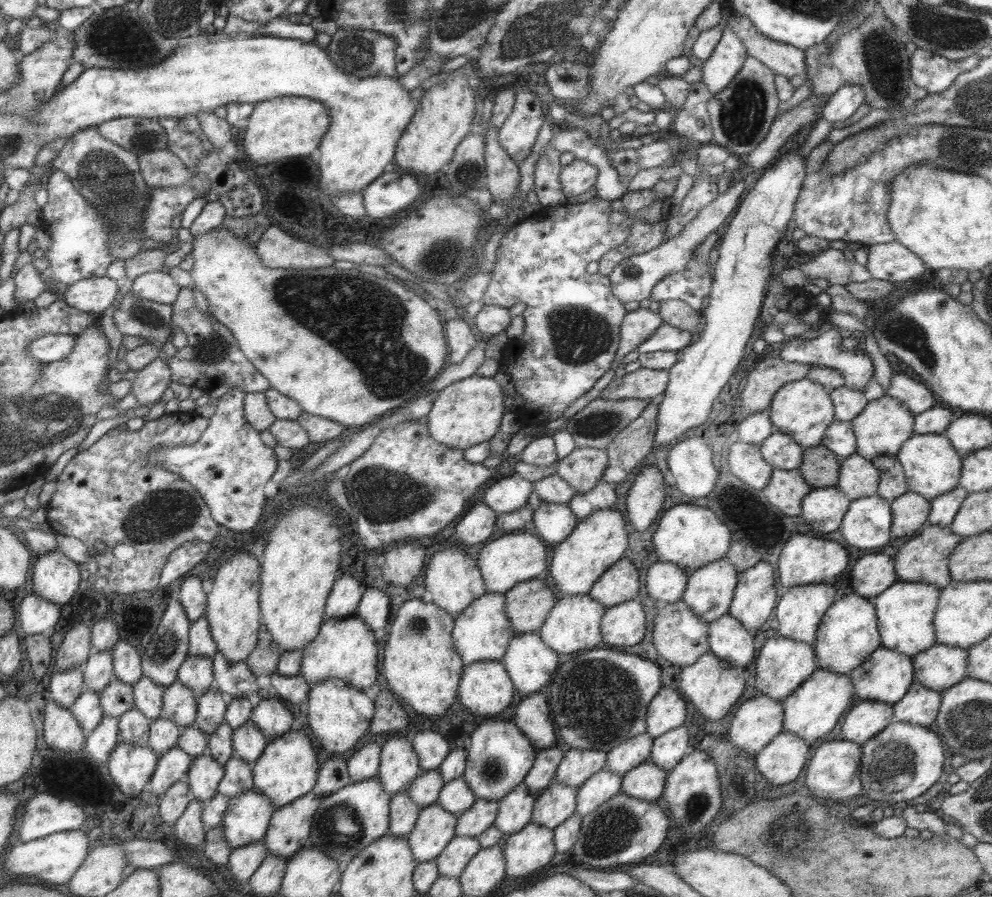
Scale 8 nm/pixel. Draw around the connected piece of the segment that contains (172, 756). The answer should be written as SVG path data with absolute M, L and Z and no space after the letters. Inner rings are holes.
M178 745L170 748L164 756L159 756L156 771L149 780L154 794L162 797L169 786L188 774L192 760L192 756L184 753Z

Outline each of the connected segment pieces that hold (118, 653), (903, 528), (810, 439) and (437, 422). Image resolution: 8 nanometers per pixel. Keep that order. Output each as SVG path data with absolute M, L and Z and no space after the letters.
M119 640L111 648L115 677L124 684L136 685L143 675L142 655L126 640Z
M906 492L891 501L893 523L891 526L892 536L914 536L929 523L930 500L916 492Z
M808 377L802 380L793 380L779 388L767 411L772 424L778 427L780 432L791 436L804 448L820 445L826 429L835 419L835 408L830 392Z
M471 375L436 392L427 414L429 433L434 440L462 450L494 437L505 414L500 384L493 377Z

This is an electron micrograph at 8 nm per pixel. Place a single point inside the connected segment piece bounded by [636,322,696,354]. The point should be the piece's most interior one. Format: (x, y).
(668, 337)

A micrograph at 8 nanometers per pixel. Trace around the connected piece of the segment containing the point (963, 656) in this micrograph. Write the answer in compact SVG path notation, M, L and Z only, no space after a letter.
M936 643L913 657L915 680L942 693L967 677L968 657L968 649Z

